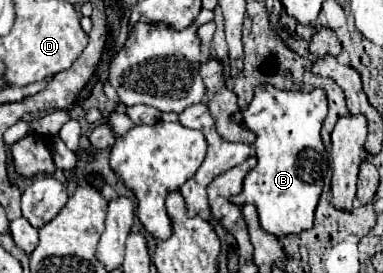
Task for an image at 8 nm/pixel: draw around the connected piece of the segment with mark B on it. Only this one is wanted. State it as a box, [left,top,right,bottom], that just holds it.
[231,84,329,236]

